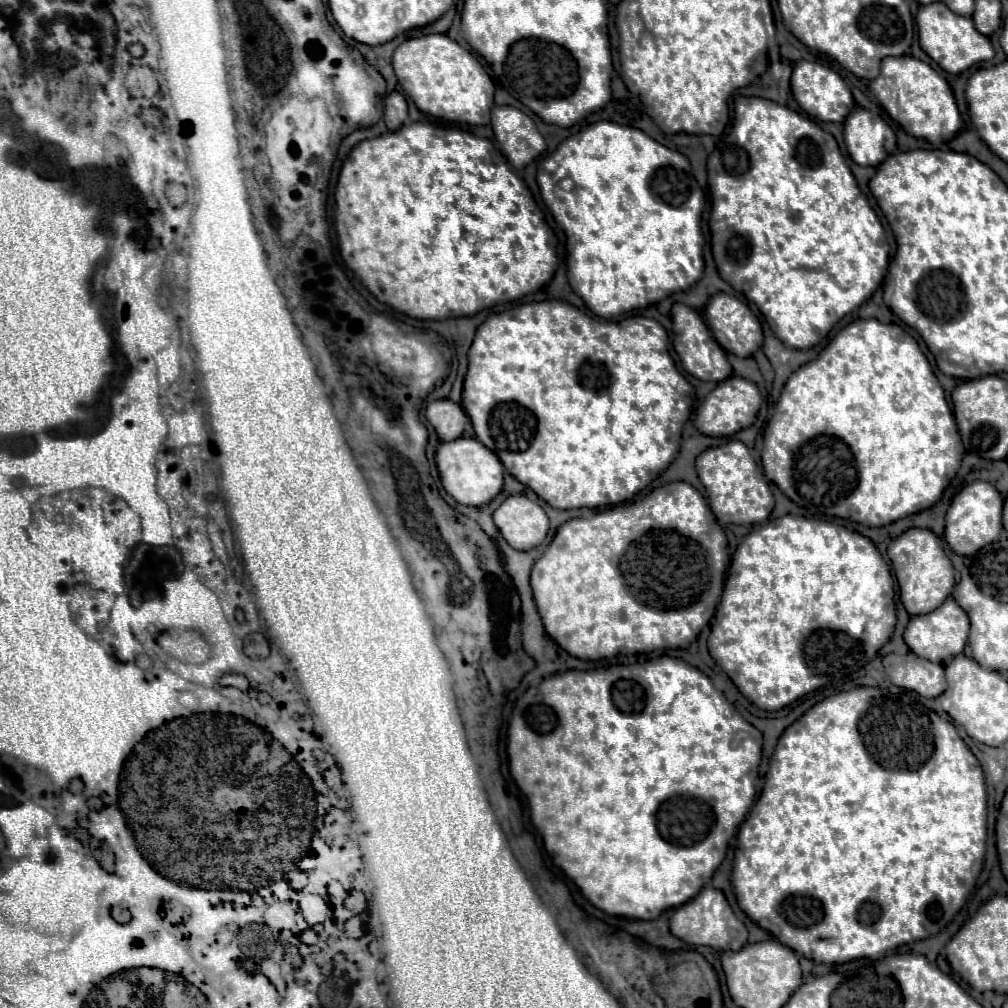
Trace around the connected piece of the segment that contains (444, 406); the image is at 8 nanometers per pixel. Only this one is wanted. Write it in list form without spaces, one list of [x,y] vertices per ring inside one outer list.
[[[439,399],[439,401],[429,403],[425,417],[435,427],[441,441],[453,441],[453,439],[461,437],[465,423],[469,421],[463,407],[449,399]]]

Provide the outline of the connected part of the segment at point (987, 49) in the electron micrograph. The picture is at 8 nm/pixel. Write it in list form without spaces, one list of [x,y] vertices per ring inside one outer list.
[[[943,1],[923,5],[917,13],[917,27],[919,27],[921,49],[935,63],[939,63],[941,69],[945,69],[949,73],[961,73],[961,71],[969,69],[975,63],[993,59],[993,55],[995,55],[991,41],[975,29],[973,19],[953,13]]]

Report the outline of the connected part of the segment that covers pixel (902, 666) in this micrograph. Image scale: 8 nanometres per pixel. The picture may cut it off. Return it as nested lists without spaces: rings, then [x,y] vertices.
[[[907,653],[905,657],[885,655],[883,665],[893,685],[911,689],[923,697],[939,697],[947,689],[943,665],[921,659],[915,653]]]

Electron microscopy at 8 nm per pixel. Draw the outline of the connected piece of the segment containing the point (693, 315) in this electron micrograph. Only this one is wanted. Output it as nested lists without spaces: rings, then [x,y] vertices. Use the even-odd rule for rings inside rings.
[[[675,303],[671,309],[673,315],[673,347],[683,363],[683,369],[701,379],[701,381],[723,381],[731,375],[731,365],[727,361],[725,351],[719,347],[719,343],[713,339],[709,327],[705,325],[703,317],[699,315],[697,309],[683,305],[683,303]]]

